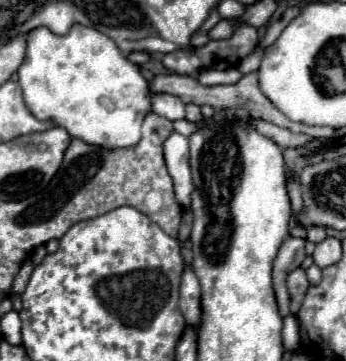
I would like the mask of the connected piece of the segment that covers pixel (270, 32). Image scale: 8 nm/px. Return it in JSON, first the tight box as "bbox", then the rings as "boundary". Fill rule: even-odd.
{"bbox":[261,23,287,47],"boundary":[[[271,23],[271,25],[269,25],[269,29],[267,29],[265,39],[261,41],[261,45],[263,45],[263,47],[271,45],[271,43],[273,43],[273,41],[279,37],[279,33],[281,33],[285,27],[287,27],[287,23]]]}

